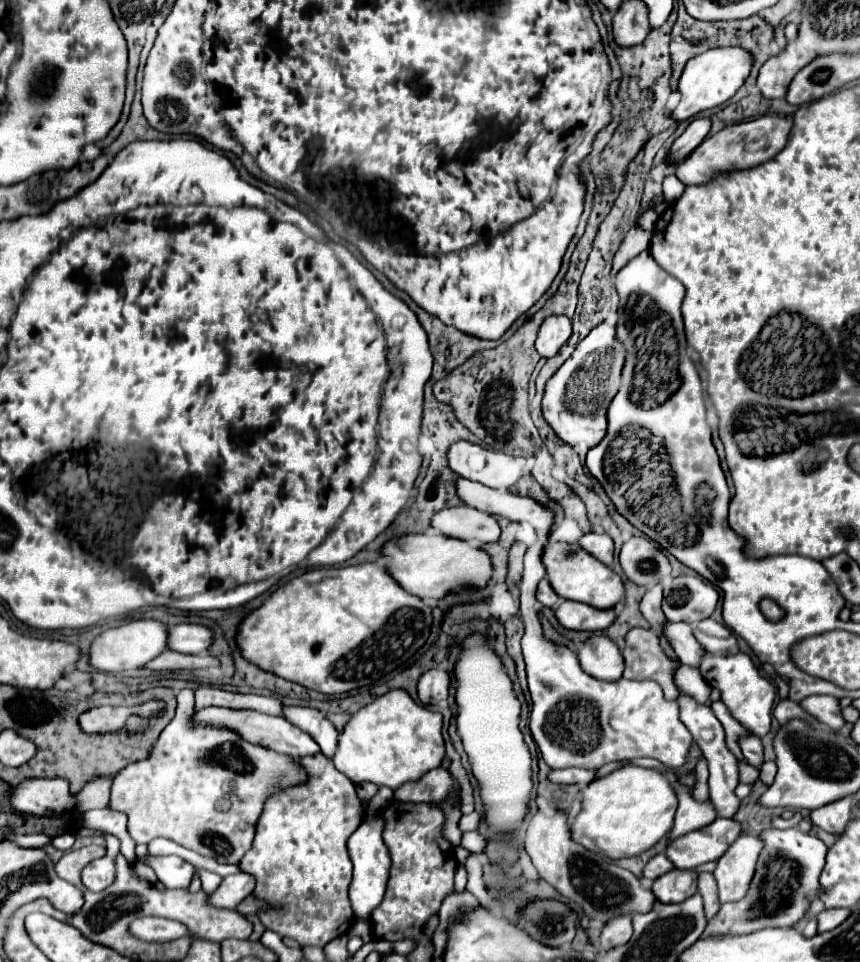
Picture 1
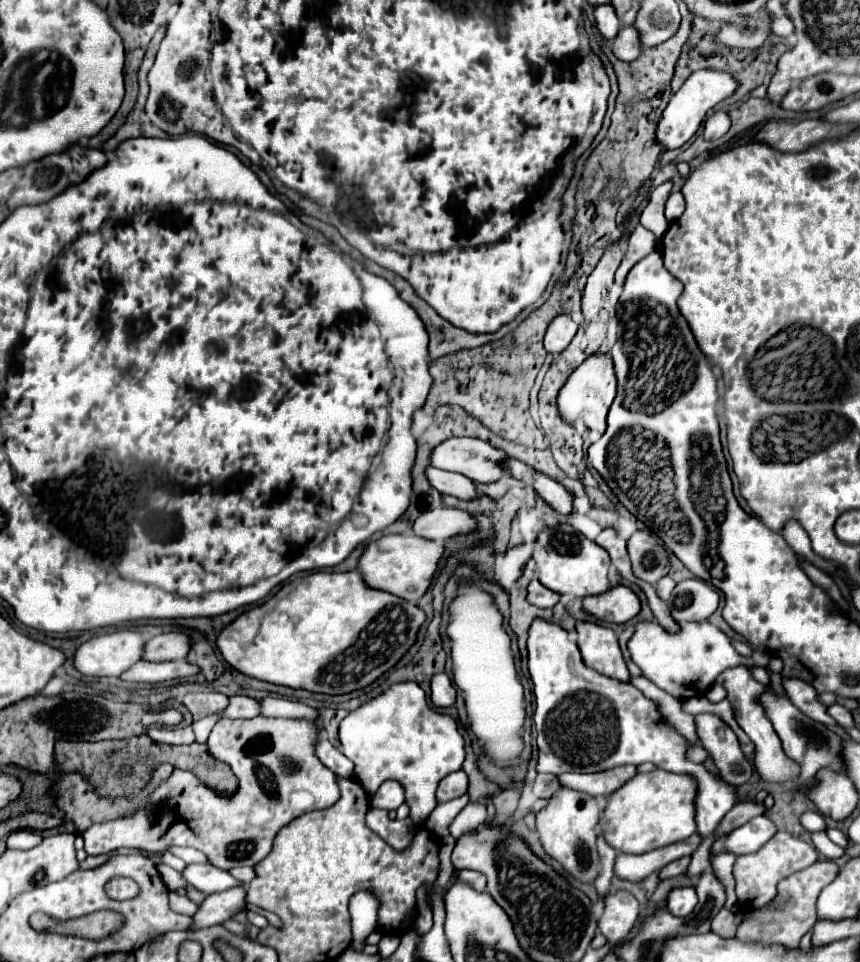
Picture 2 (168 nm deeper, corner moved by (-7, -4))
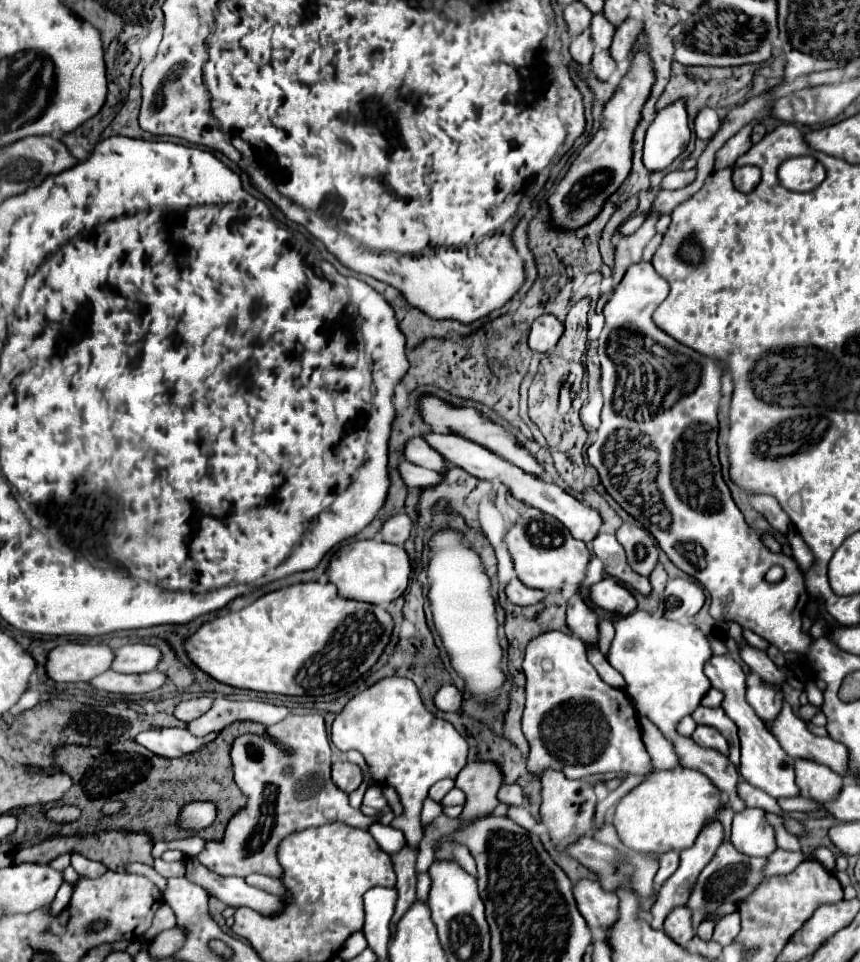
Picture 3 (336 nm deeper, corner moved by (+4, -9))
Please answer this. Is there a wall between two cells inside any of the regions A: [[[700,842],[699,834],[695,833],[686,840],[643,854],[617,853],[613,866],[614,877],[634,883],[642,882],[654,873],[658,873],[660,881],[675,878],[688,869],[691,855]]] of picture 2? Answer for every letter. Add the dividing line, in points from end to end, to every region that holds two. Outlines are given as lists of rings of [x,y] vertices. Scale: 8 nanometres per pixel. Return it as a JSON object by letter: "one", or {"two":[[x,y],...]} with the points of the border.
{"A":{"two":[[690,855],[674,859],[667,863],[658,873]]}}

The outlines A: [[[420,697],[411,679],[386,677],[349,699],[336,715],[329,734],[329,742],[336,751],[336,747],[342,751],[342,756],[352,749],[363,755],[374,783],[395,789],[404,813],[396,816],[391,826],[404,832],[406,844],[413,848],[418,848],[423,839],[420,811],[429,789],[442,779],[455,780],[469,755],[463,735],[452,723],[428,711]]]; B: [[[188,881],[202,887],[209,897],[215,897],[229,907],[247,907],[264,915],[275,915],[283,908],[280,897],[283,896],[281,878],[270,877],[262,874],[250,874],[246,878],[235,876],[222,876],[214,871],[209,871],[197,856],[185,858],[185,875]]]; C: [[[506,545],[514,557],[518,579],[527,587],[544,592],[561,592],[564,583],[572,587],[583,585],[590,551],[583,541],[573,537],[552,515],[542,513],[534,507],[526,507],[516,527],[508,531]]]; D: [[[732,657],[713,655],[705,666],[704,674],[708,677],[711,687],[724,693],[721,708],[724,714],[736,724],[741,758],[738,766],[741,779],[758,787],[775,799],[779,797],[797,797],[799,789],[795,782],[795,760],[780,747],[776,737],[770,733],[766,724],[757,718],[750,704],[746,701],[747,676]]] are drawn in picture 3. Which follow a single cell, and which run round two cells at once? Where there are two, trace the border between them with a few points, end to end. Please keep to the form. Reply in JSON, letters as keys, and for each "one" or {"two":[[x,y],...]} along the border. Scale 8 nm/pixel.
{"A":"one","B":{"two":[[245,878],[244,880],[247,884],[276,894],[279,897]]},"C":"one","D":"one"}

